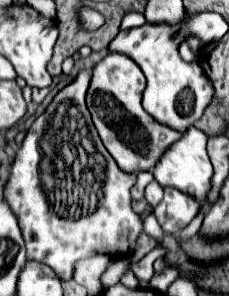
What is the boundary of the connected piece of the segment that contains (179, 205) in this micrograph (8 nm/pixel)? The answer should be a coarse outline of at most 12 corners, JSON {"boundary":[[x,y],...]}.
{"boundary":[[164,188],[154,214],[166,234],[178,234],[202,202]]}

